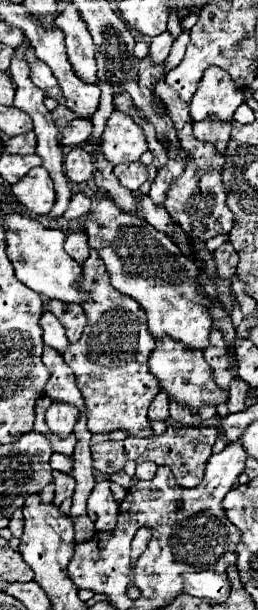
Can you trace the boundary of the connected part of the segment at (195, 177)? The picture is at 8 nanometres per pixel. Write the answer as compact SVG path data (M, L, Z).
M188 122L182 130L178 130L178 140L182 148L186 148L194 156L194 160L186 164L184 174L168 190L164 208L170 212L172 220L178 222L180 228L192 238L210 240L218 234L228 234L234 226L234 218L230 208L226 206L226 194L220 182L220 172L214 172L214 170L222 170L224 154L216 152L212 144L200 144L192 134L192 122Z

